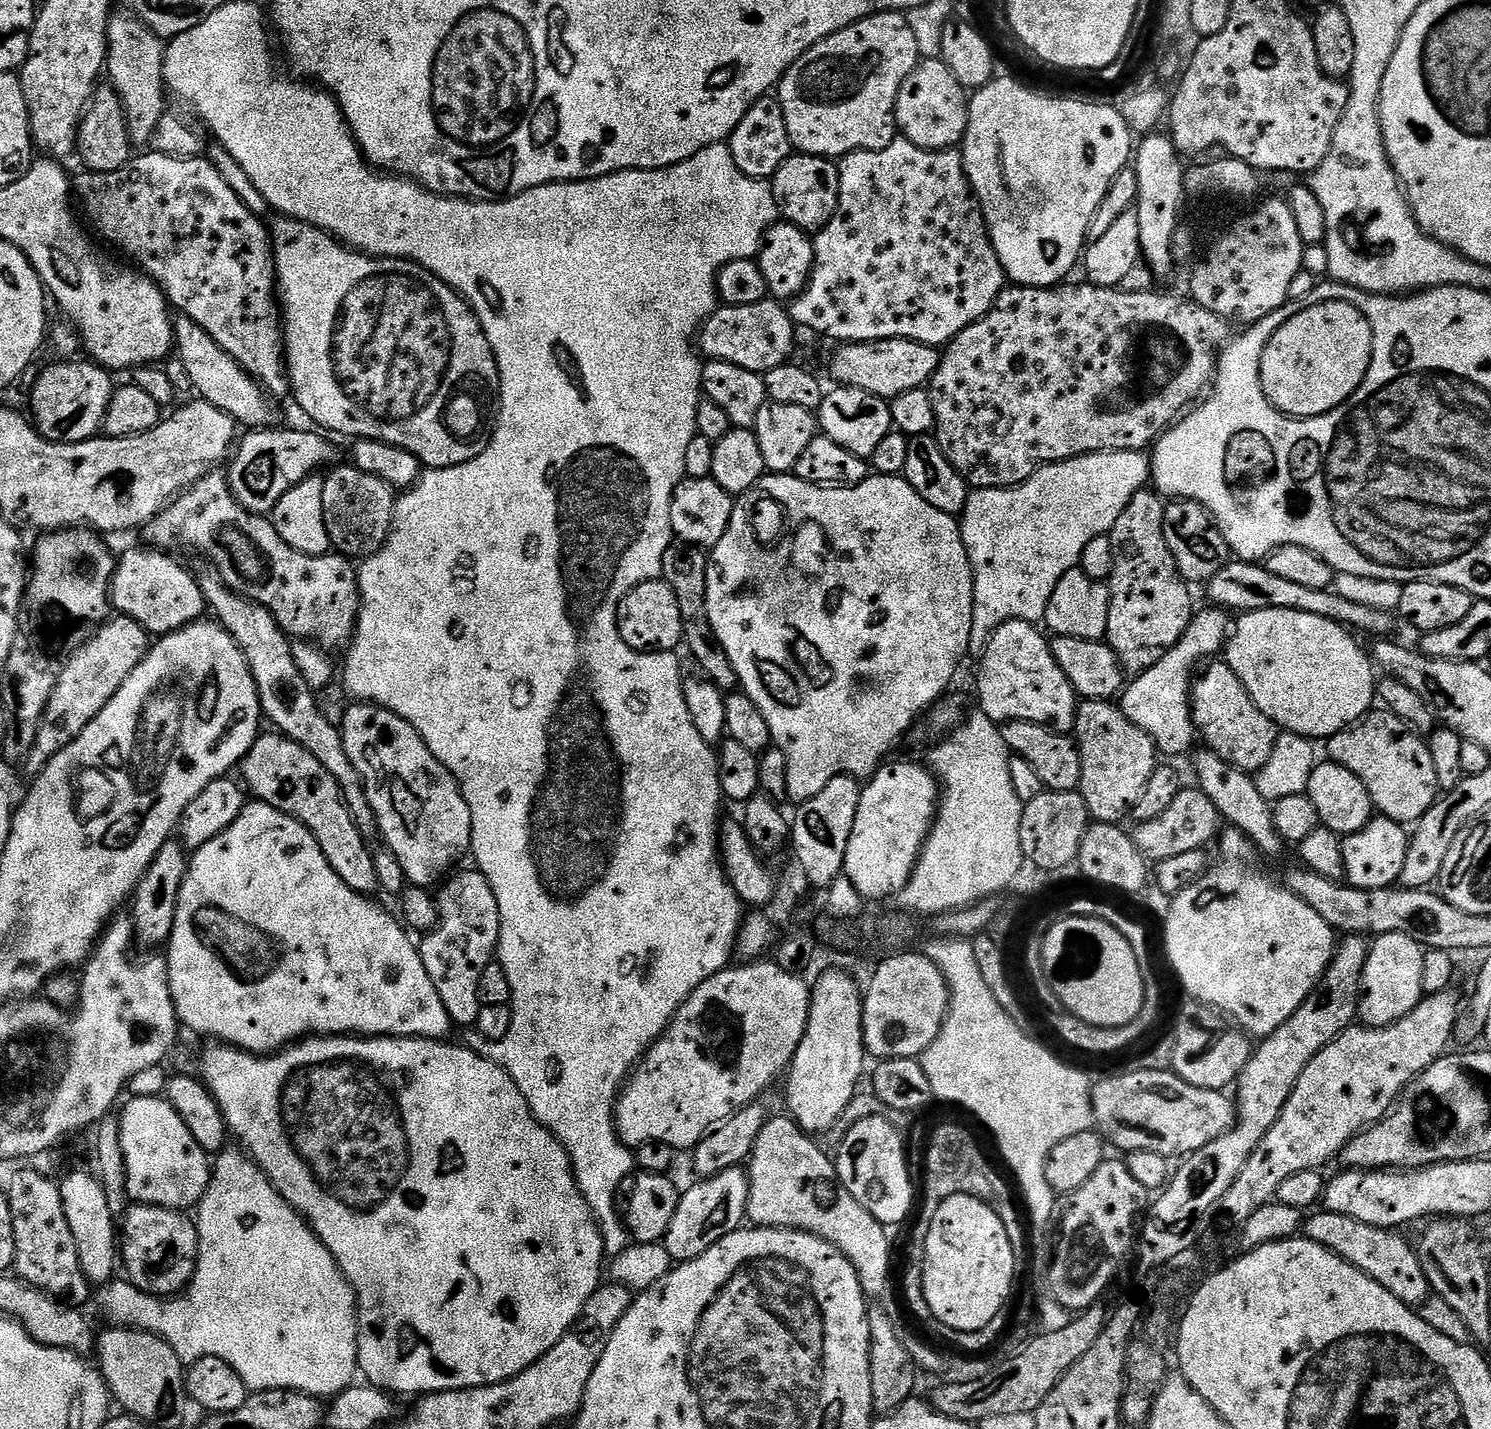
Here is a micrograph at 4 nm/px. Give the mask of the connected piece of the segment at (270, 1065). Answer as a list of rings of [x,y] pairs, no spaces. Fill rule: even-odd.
[[[316,1034],[266,1056],[242,1052],[219,1042],[208,1046],[212,1048],[198,1056],[199,1075],[209,1094],[218,1102],[229,1133],[241,1140],[239,1143],[266,1173],[277,1194],[308,1221],[356,1292],[356,1362],[363,1379],[373,1388],[383,1388],[389,1394],[401,1392],[411,1398],[500,1384],[538,1362],[546,1350],[572,1329],[590,1294],[600,1287],[600,1272],[602,1276],[606,1264],[600,1227],[592,1217],[586,1198],[582,1198],[578,1190],[572,1163],[558,1138],[537,1122],[526,1098],[522,1098],[522,1090],[518,1090],[506,1070],[485,1056],[477,1056],[471,1047],[459,1048],[448,1043],[452,1042],[423,1040],[417,1036]]]

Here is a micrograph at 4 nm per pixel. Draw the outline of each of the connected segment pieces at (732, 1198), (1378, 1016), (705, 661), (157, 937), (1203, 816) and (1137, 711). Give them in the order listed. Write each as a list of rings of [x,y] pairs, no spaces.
[[[737,1166],[717,1176],[701,1179],[693,1188],[684,1188],[674,1222],[666,1230],[662,1241],[673,1261],[683,1262],[698,1258],[724,1236],[735,1232],[745,1223],[748,1210],[748,1174]]]
[[[1391,932],[1371,941],[1366,966],[1360,983],[1360,1011],[1358,1020],[1370,1028],[1385,1028],[1402,1019],[1418,1006],[1426,993],[1422,986],[1422,962],[1425,949],[1406,934]]]
[[[670,550],[662,558],[662,578],[668,583],[670,590],[674,590],[674,598],[678,598],[678,610],[682,610],[683,647],[685,649],[688,647],[688,652],[696,659],[697,666],[705,672],[703,675],[715,684],[721,693],[731,694],[738,688],[736,671],[726,650],[722,650],[722,642],[718,642],[708,617],[706,582],[708,581],[709,557],[700,550],[689,551],[689,556],[684,552],[676,551]]]
[[[179,839],[167,840],[154,854],[154,862],[146,870],[146,874],[138,882],[138,886],[132,895],[132,912],[130,919],[132,922],[133,939],[135,943],[144,950],[150,946],[165,945],[169,937],[172,936],[174,926],[174,914],[177,913],[177,898],[182,890],[182,882],[188,873],[189,853],[186,851]]]
[[[1184,786],[1178,798],[1174,798],[1174,802],[1170,802],[1170,807],[1158,814],[1158,818],[1136,824],[1133,829],[1130,835],[1136,849],[1145,860],[1159,862],[1166,858],[1178,858],[1178,854],[1186,854],[1189,850],[1207,849],[1208,843],[1211,840],[1213,843],[1222,831],[1222,817],[1204,792],[1195,786]]]
[[[1208,606],[1205,612],[1197,611],[1179,642],[1165,656],[1158,658],[1150,670],[1135,677],[1123,689],[1118,700],[1119,708],[1126,718],[1130,718],[1130,722],[1134,722],[1134,726],[1141,728],[1155,742],[1157,753],[1180,756],[1183,752],[1193,751],[1192,743],[1197,743],[1198,733],[1192,721],[1190,685],[1197,671],[1196,663],[1204,659],[1207,661],[1212,658],[1207,656],[1214,655],[1219,648],[1221,651],[1227,645],[1230,635],[1228,619],[1229,613],[1215,606]]]

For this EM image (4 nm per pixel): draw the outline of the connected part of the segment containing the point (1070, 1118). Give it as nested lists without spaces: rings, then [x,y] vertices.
[[[939,938],[926,948],[926,955],[935,962],[938,970],[948,983],[948,1017],[940,1028],[938,1038],[922,1057],[926,1078],[932,1087],[932,1095],[937,1101],[957,1104],[968,1112],[973,1112],[992,1131],[1006,1163],[1012,1167],[1020,1192],[1028,1203],[1026,1216],[1036,1224],[1048,1224],[1057,1215],[1057,1192],[1046,1182],[1046,1158],[1062,1138],[1073,1134],[1093,1131],[1092,1090],[1087,1080],[1076,1068],[1063,1064],[1052,1052],[1047,1052],[1036,1040],[1031,1040],[1020,1029],[1021,1025],[998,1006],[998,998],[990,994],[986,982],[978,970],[971,943],[964,938]]]

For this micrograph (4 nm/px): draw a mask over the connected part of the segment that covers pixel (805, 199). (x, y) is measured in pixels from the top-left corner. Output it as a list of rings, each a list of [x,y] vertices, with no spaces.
[[[793,154],[788,157],[786,162],[782,162],[782,166],[772,175],[770,183],[777,213],[779,213],[787,223],[798,226],[806,233],[815,234],[821,232],[830,222],[830,218],[834,218],[834,214],[838,210],[840,169],[829,157]]]

